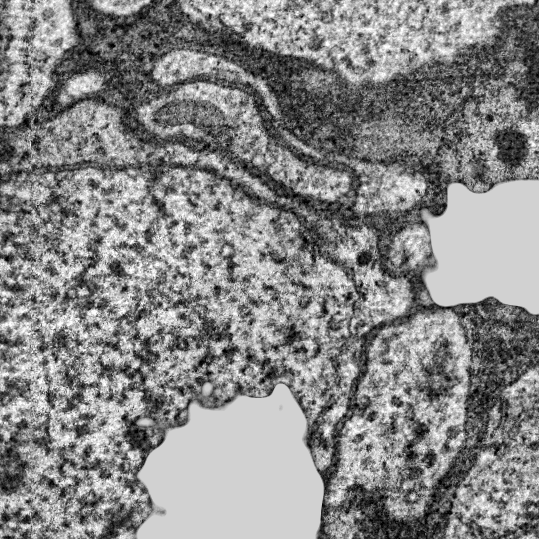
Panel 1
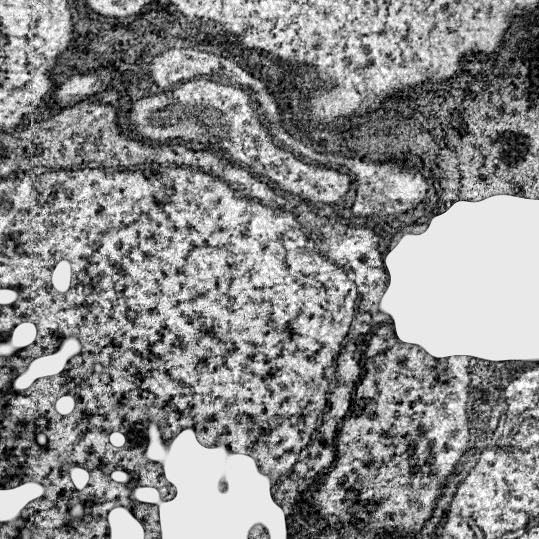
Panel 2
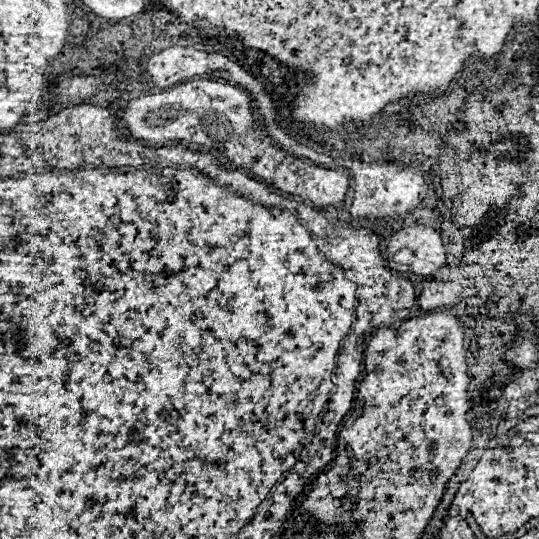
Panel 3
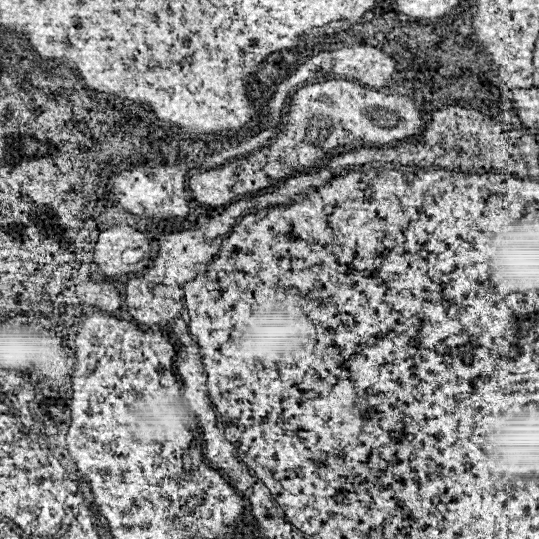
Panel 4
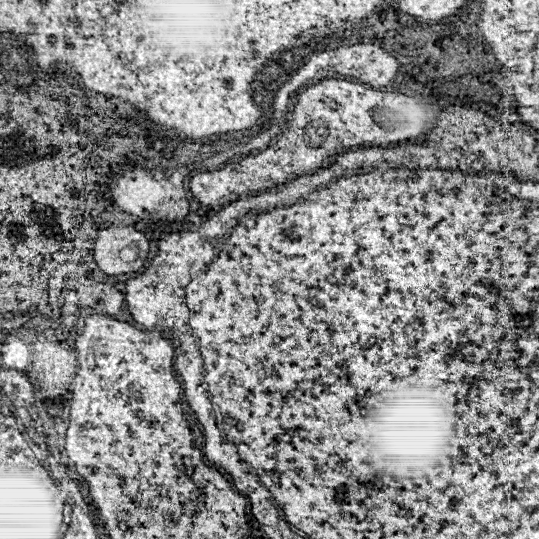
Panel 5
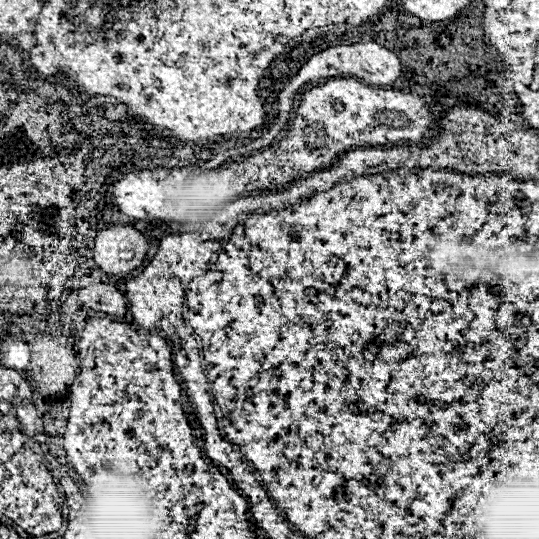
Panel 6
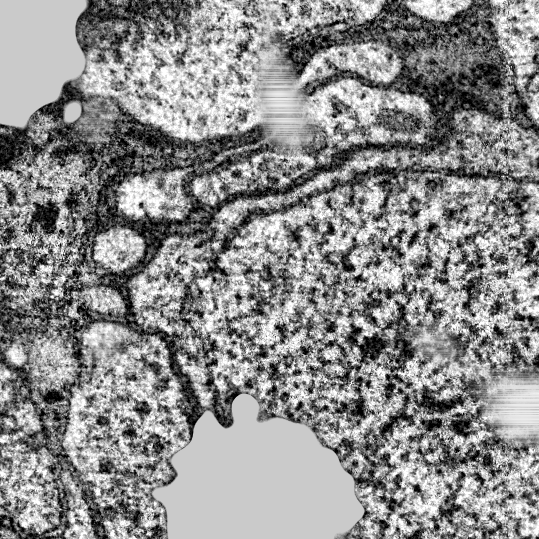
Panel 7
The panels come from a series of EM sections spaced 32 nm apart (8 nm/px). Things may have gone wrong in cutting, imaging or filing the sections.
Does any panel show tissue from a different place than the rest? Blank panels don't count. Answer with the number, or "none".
none

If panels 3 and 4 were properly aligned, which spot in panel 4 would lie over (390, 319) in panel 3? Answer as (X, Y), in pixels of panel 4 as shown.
(148, 319)

